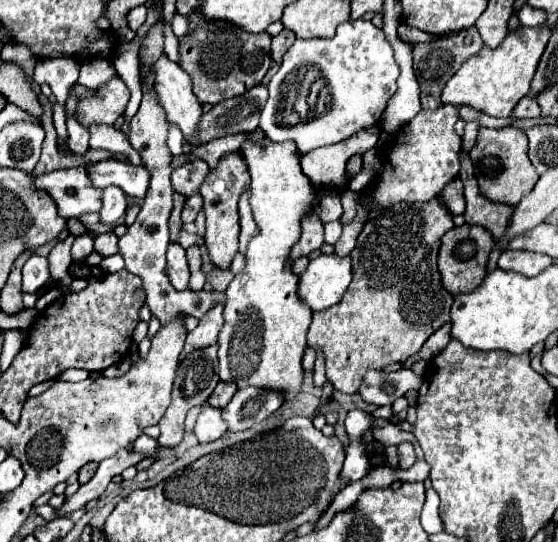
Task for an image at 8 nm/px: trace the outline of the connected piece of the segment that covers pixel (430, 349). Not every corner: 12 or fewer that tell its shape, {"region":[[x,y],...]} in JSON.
{"region":[[450,323],[428,337],[422,349],[404,363],[410,369],[416,359],[430,361],[450,341]]}

